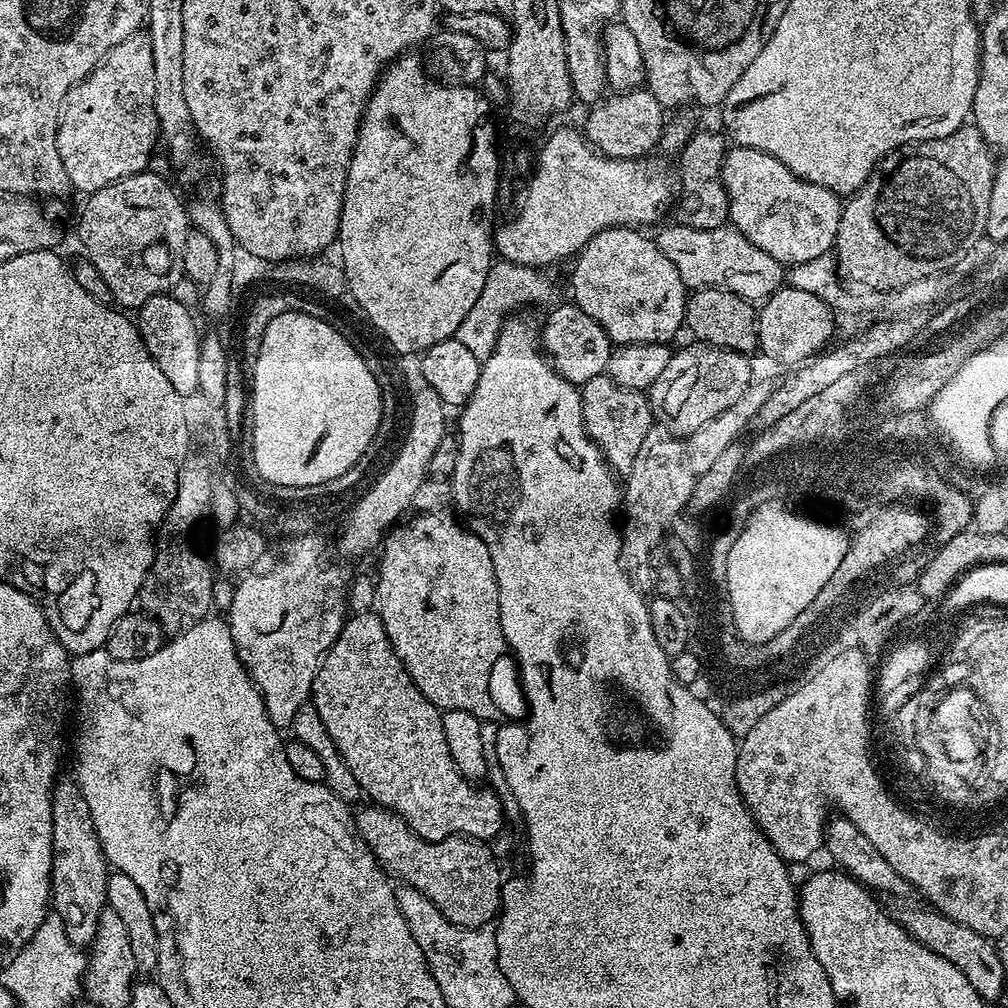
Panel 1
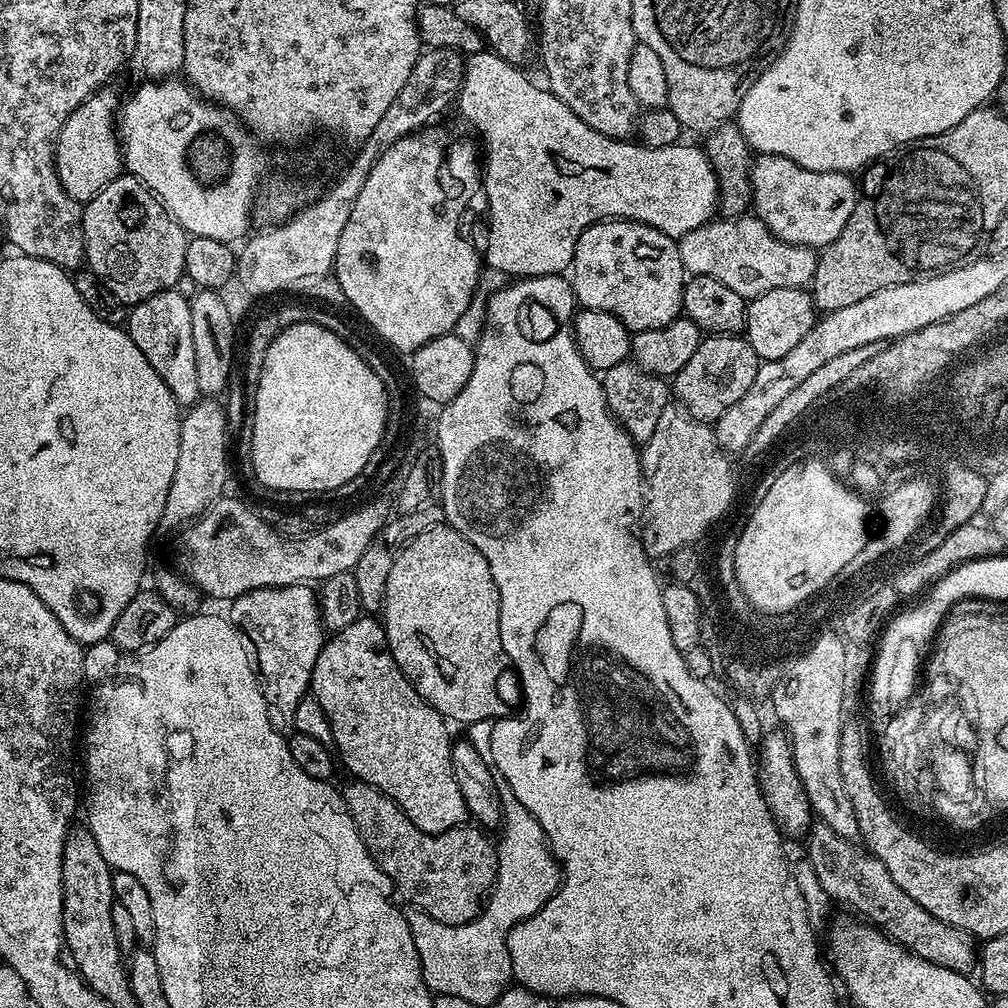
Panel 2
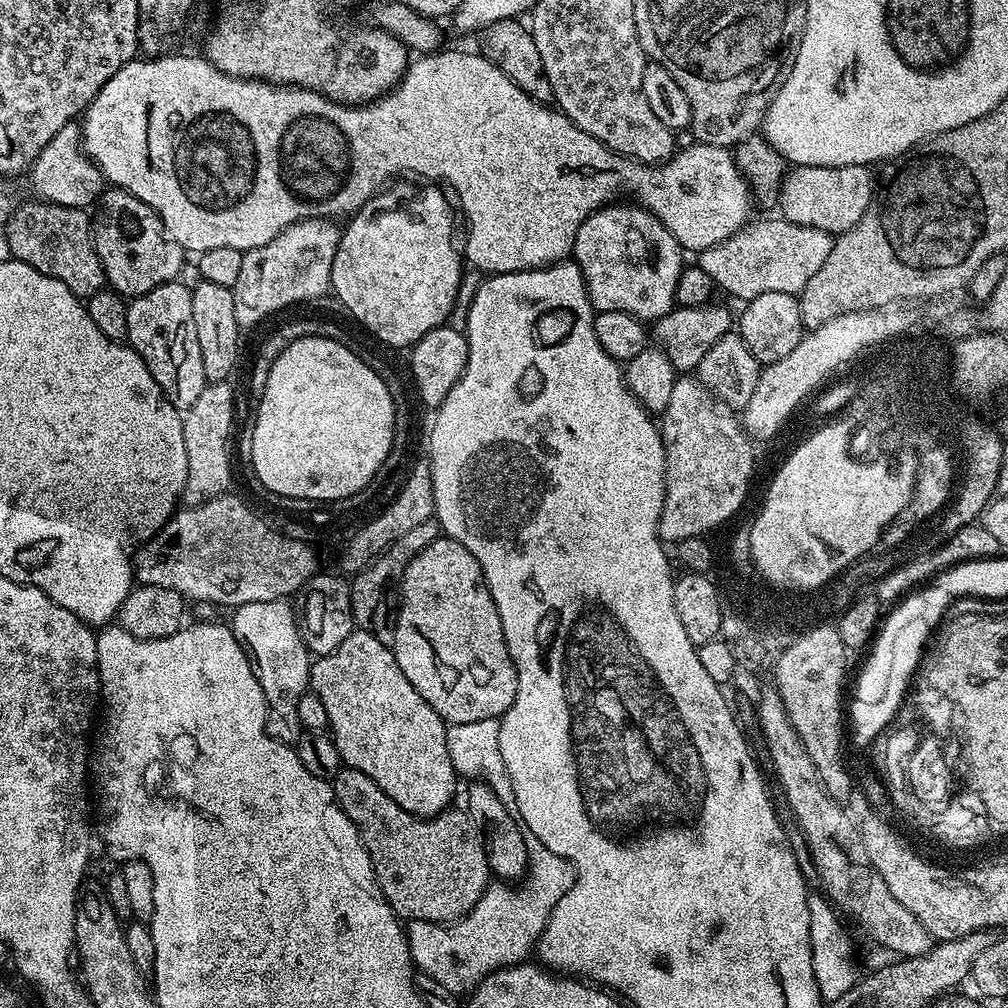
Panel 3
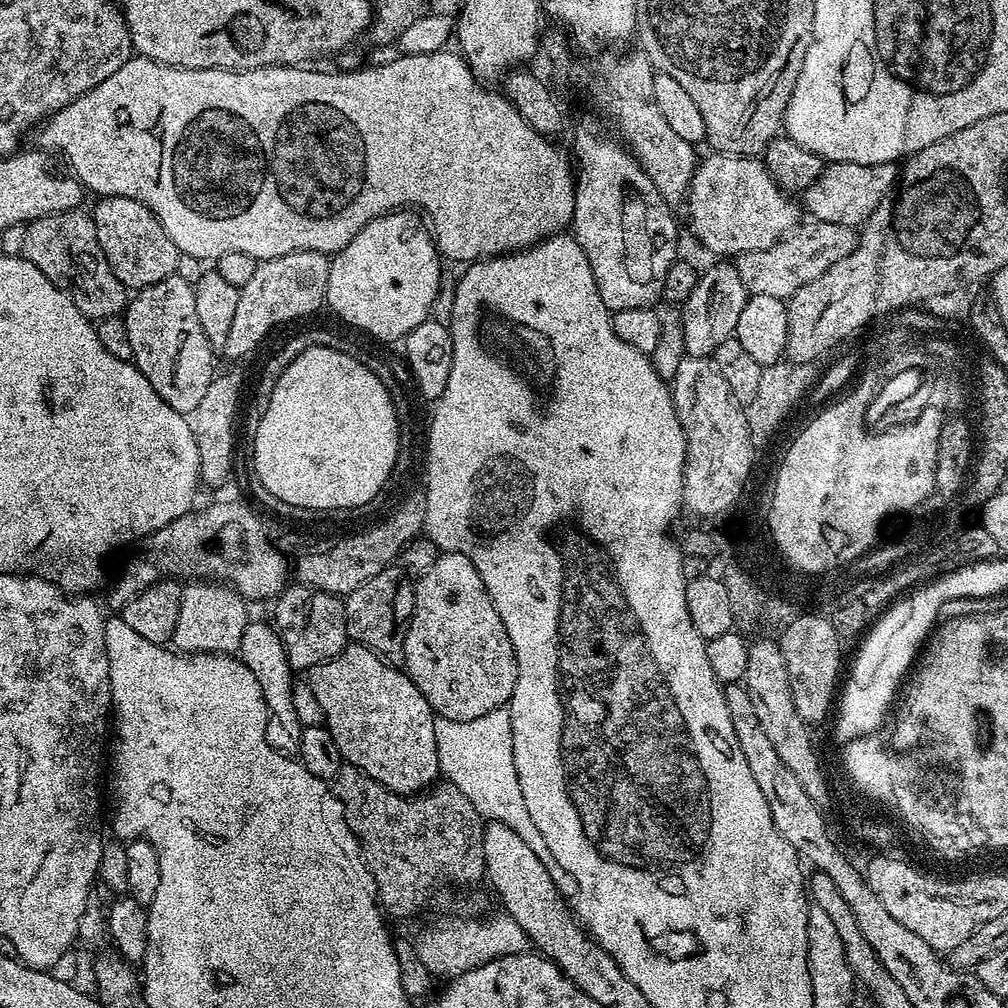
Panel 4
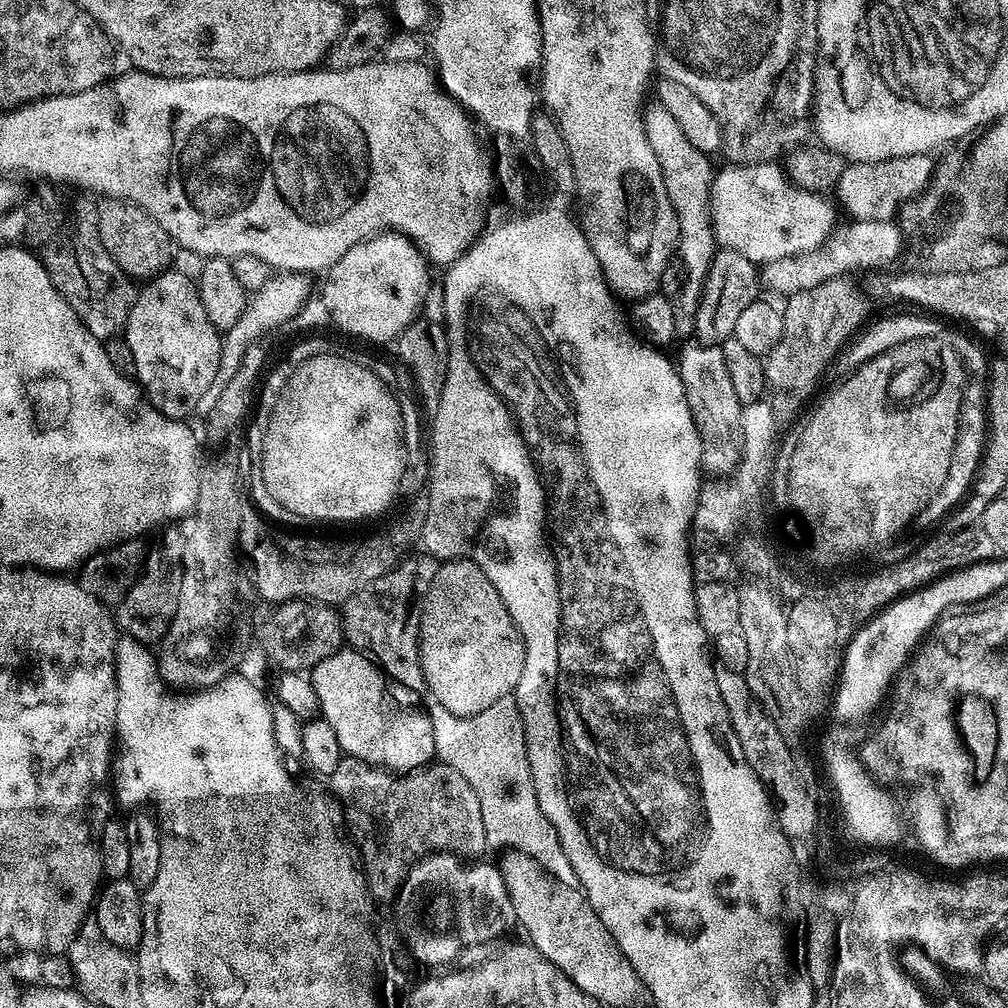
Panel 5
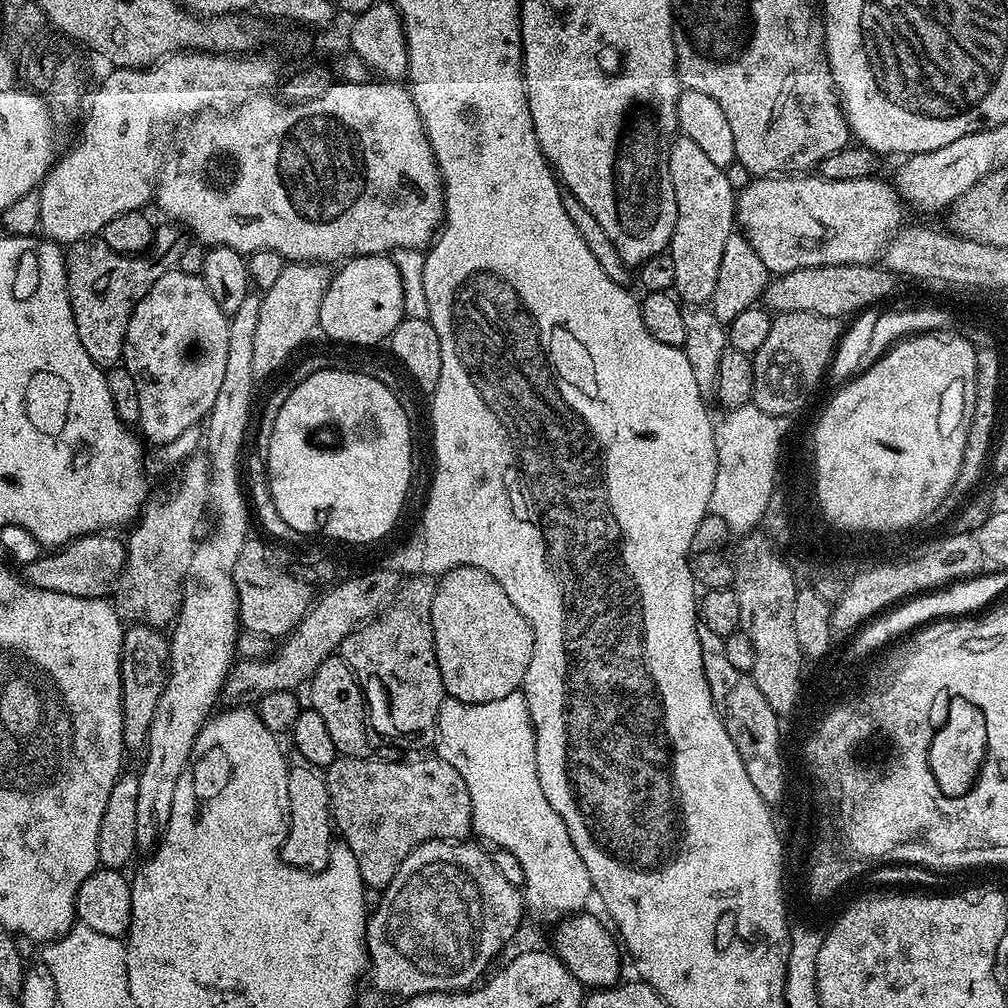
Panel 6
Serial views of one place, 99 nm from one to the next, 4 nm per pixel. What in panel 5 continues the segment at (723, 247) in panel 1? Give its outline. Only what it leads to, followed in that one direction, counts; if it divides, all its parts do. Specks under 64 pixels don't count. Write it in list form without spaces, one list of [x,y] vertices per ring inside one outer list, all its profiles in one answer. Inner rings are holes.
[[[853,219],[846,228],[841,227],[835,231],[819,248],[810,250],[806,254],[798,254],[790,258],[778,258],[778,262],[763,265],[762,280],[776,292],[781,292],[781,297],[787,298],[798,294],[802,290],[816,288],[827,280],[839,280],[846,277],[847,272],[856,272],[859,268],[872,268],[868,270],[884,270],[887,264],[892,264],[900,256],[904,248],[904,236],[900,228],[892,220],[855,220]]]

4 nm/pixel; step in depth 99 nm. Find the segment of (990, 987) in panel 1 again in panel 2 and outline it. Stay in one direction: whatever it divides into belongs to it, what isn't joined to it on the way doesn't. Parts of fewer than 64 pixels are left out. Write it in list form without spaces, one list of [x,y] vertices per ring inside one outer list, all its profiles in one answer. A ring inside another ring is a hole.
[[[819,822],[813,823],[807,840],[806,858],[810,866],[814,866],[814,874],[818,874],[818,882],[822,882],[822,890],[826,890],[829,901],[841,900],[846,907],[856,911],[853,913],[859,919],[870,922],[873,928],[880,929],[896,944],[903,944],[915,956],[926,958],[926,962],[934,962],[952,972],[972,974],[977,971],[978,944],[974,937],[958,926],[934,918],[930,910],[922,910],[922,906],[918,906],[914,898],[890,878],[890,870],[882,866],[878,857],[853,841],[834,834],[830,826]]]

